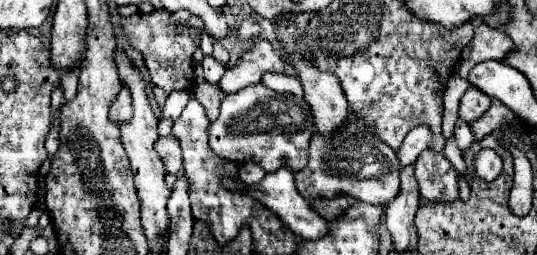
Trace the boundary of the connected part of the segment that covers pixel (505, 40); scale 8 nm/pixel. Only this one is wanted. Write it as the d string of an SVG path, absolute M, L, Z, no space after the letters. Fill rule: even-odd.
M478 24L474 30L472 42L464 48L460 56L456 74L460 78L466 78L474 64L484 62L484 60L502 60L506 52L510 52L512 48L514 48L512 40L504 32L490 28L488 24Z

